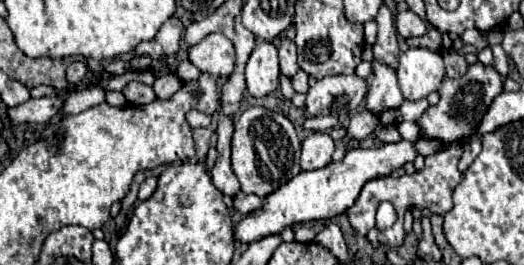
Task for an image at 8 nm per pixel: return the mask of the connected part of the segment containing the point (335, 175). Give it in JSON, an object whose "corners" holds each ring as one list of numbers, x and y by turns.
{"corners":[[419,135,417,141,401,139,397,143,385,143,373,149,351,149,347,151,341,163,333,161,323,169,301,171,287,185,271,193,271,197,265,197,263,209,253,211,241,223,235,225,235,239,239,239,241,243,253,243,267,235,281,233,285,227,291,227,293,223,331,219,335,215,341,215,357,201,367,181,383,177,383,175,391,175,395,169,401,169,405,163,413,163,417,155,429,157,433,153,439,153,441,149,443,149,441,139,431,139,425,135]]}

